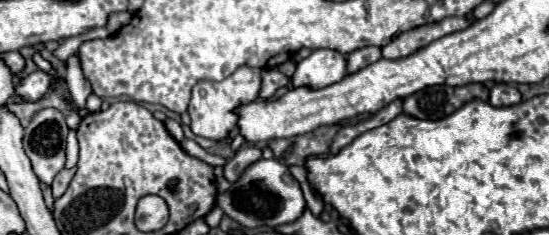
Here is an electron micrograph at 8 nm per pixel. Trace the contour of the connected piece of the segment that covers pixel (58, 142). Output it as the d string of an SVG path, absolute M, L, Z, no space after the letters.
M53 107L37 111L25 127L25 153L31 159L33 173L45 185L51 185L53 177L65 165L67 133L69 127L65 125L65 113Z

